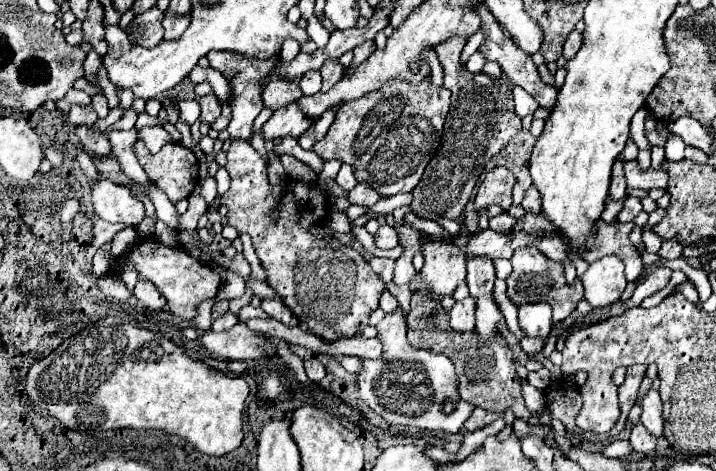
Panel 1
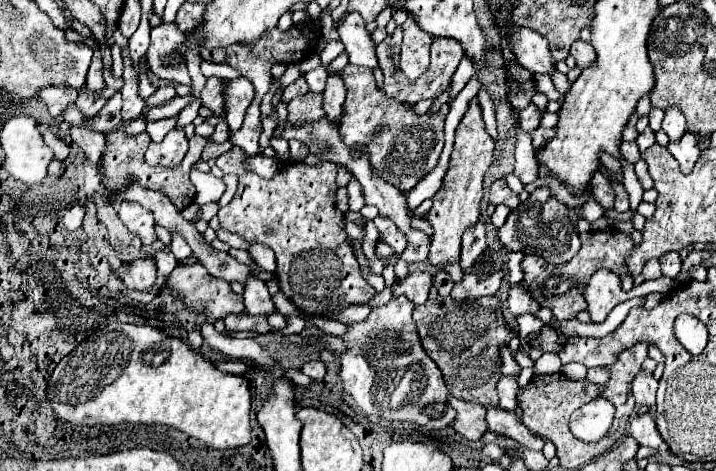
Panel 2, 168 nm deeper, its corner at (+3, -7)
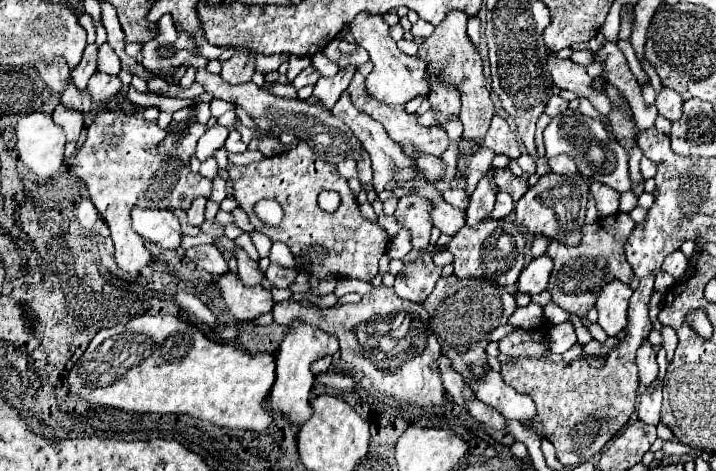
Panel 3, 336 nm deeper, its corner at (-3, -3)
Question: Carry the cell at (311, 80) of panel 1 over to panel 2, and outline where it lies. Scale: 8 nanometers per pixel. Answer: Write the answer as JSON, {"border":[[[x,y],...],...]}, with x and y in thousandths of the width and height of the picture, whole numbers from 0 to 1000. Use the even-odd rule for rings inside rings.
{"border":[[[440,144],[440,149],[429,153],[429,157],[426,157],[426,170],[429,170],[429,178],[432,178],[432,191],[440,195],[440,200],[451,195],[451,191],[454,191],[457,161],[459,161],[459,157],[457,157],[454,144]]]}

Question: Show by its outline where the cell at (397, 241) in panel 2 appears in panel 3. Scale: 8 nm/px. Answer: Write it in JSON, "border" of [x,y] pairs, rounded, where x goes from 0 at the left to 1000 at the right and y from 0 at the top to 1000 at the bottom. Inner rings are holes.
{"border":[[[582,412],[557,420],[557,433],[554,433],[549,459],[563,484],[568,484],[574,493],[577,527],[588,531],[599,518],[599,488],[605,484],[599,450],[602,450],[602,433]]]}

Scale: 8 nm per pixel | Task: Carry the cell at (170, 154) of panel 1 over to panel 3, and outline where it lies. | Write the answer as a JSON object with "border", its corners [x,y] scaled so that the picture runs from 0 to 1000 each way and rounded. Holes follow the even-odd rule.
{"border":[[[138,242],[122,272],[122,297],[99,340],[99,357],[122,391],[124,416],[155,488],[161,518],[161,556],[180,586],[191,590],[203,565],[214,552],[200,522],[200,505],[183,488],[183,442],[256,442],[261,446],[275,416],[292,420],[295,382],[281,369],[267,369],[264,357],[236,331],[219,327],[219,306],[236,285],[253,276],[258,263],[242,263],[236,276],[225,276],[216,259],[205,259],[197,242]]]}

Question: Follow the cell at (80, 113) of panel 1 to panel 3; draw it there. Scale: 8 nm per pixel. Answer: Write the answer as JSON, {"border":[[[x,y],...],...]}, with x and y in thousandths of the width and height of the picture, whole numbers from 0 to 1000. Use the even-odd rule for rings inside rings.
{"border":[[[135,153],[124,166],[124,200],[127,200],[127,212],[135,217],[135,221],[147,221],[152,208],[158,208],[166,191],[172,187],[169,170],[163,161],[152,161],[152,157],[144,157],[144,153]]]}

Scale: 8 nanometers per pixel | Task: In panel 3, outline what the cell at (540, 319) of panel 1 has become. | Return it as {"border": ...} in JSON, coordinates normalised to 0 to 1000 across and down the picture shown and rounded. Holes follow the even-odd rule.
{"border":[[[764,539],[753,544],[750,552],[742,552],[728,586],[725,586],[725,599],[722,599],[722,616],[730,620],[730,624],[756,624],[761,611],[764,611],[764,594],[767,594],[767,582],[770,582],[770,569],[772,569],[772,556]]]}

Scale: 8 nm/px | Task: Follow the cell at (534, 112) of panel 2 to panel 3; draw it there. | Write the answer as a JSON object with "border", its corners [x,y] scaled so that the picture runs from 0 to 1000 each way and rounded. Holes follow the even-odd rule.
{"border":[[[772,204],[770,212],[767,212],[767,221],[761,225],[761,242],[767,242],[770,251],[775,246],[775,242],[781,242],[781,238],[786,238],[792,229],[792,217],[784,208],[784,204]]]}

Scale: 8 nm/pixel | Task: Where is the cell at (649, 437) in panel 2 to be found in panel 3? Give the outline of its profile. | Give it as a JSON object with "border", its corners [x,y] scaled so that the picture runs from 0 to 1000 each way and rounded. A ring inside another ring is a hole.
{"border":[[[915,807],[901,828],[901,837],[895,841],[890,879],[892,879],[892,892],[918,904],[920,900],[920,875],[923,875],[923,815],[920,815],[920,807]]]}

